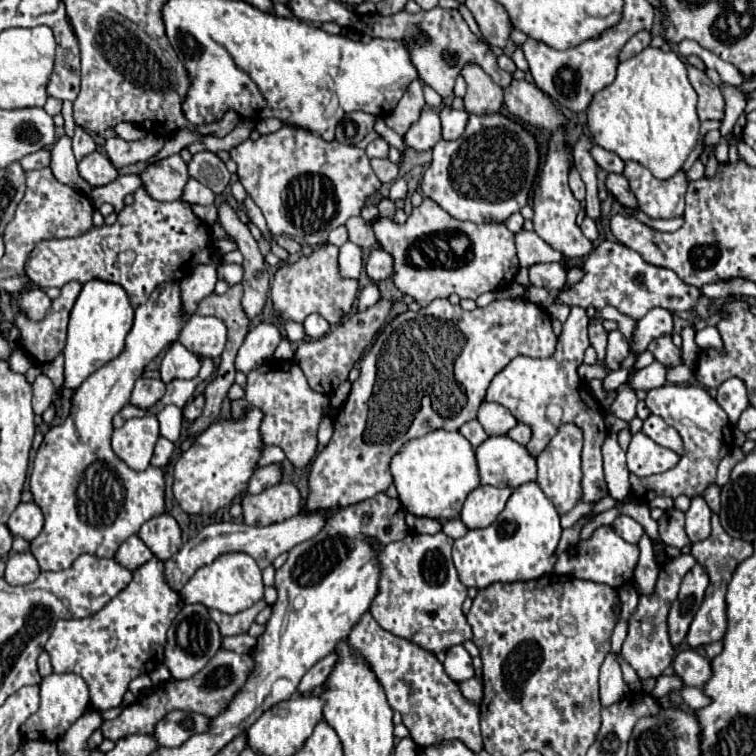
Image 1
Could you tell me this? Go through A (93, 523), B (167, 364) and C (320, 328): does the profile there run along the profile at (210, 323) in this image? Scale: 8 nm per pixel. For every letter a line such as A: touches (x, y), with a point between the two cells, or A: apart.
A: touches (182, 327)
B: touches (188, 349)
C: apart

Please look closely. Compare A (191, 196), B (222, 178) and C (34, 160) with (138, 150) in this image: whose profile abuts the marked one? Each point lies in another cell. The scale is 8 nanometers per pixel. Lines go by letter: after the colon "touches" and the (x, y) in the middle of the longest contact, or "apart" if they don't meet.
A: apart
B: apart
C: apart

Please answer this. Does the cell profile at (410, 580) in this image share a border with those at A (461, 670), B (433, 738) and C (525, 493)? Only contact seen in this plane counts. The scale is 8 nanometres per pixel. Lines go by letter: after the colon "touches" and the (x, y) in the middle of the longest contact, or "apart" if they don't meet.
A: touches (454, 645)
B: touches (400, 636)
C: touches (455, 567)

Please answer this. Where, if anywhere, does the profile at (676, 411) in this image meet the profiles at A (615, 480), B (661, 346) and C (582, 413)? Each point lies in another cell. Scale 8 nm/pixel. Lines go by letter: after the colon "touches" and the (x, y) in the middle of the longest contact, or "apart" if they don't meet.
A: touches (630, 486)
B: apart
C: apart

